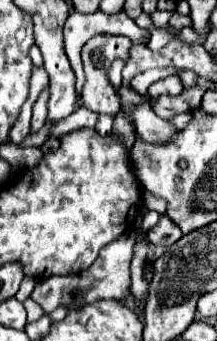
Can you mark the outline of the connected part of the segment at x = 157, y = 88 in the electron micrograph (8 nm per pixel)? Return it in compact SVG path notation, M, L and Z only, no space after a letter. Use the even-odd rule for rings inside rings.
M168 76L163 80L153 83L148 88L148 102L152 104L152 101L160 95L177 96L183 91L183 89L182 82L178 76Z

